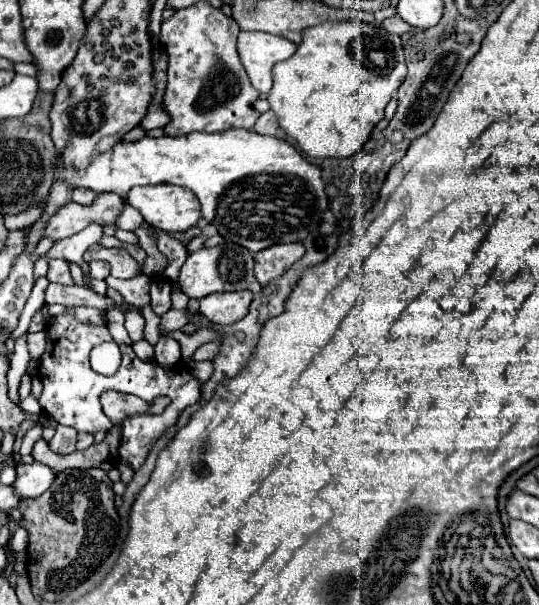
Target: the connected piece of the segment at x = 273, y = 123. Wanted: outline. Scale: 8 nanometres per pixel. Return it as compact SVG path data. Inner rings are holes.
M267 111L267 113L259 115L257 123L253 125L253 131L255 131L255 133L259 133L259 135L271 135L271 137L279 135L279 125L277 125L277 117L275 117L275 115L271 113L271 111Z

